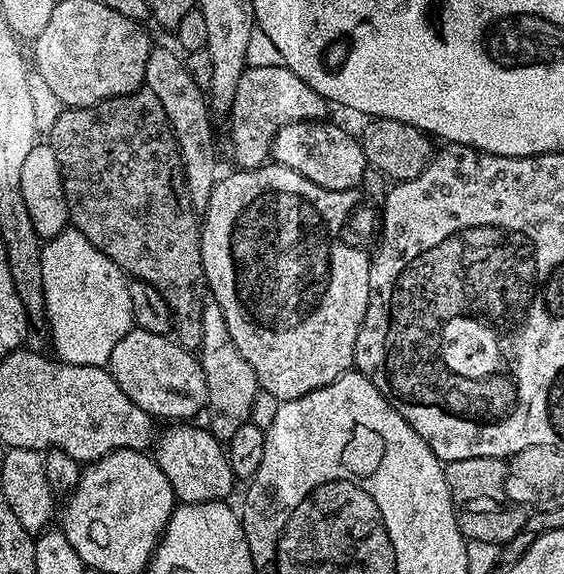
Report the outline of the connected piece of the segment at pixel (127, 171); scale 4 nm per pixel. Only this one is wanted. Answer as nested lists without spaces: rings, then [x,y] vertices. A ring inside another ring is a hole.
[[[139,89],[127,95],[106,99],[102,103],[97,103],[95,107],[63,109],[60,117],[56,117],[56,121],[48,133],[48,144],[55,151],[56,160],[59,161],[62,170],[64,193],[67,195],[67,207],[70,210],[69,222],[72,224],[73,230],[79,231],[84,237],[88,237],[88,241],[92,241],[92,245],[96,245],[96,249],[100,249],[100,253],[104,253],[104,257],[111,259],[127,276],[143,279],[148,285],[152,285],[152,289],[159,291],[163,301],[170,306],[172,331],[176,336],[176,342],[185,347],[187,351],[197,352],[200,345],[202,322],[204,322],[202,304],[208,298],[206,274],[200,253],[200,241],[202,240],[200,223],[196,218],[196,209],[190,203],[190,194],[186,192],[186,178],[184,177],[178,142],[170,127],[168,117],[164,113],[164,105],[160,105],[156,93]]]

